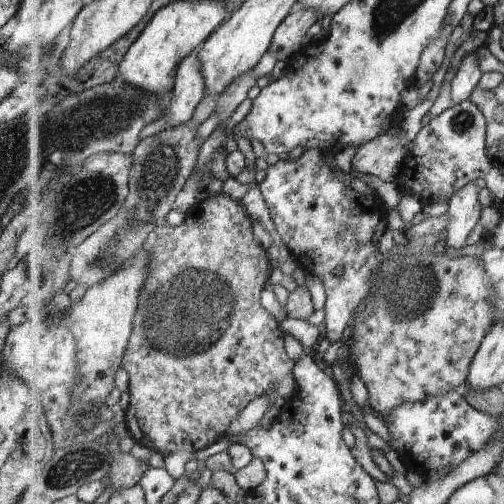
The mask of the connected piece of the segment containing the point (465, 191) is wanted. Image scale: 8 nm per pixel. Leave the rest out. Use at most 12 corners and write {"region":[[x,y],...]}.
{"region":[[469,183],[447,201],[445,248],[465,248],[481,218]]}

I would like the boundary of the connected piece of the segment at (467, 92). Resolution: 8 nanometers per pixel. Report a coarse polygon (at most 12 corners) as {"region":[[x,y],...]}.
{"region":[[482,49],[468,53],[452,80],[455,104],[480,84]]}

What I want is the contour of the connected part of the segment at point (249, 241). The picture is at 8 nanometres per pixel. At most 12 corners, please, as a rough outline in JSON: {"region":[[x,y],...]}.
{"region":[[241,201],[148,252],[125,421],[165,458],[228,434],[297,362]]}

